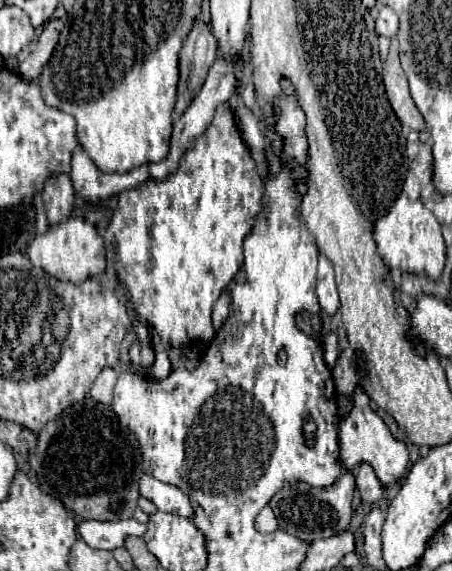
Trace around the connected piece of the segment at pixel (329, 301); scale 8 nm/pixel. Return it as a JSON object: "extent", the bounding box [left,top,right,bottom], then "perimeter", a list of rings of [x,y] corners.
{"extent":[316,255,340,315],"perimeter":[[[320,255],[320,265],[318,265],[318,281],[316,281],[316,295],[320,299],[320,307],[324,313],[334,315],[340,301],[338,301],[338,291],[336,291],[336,281],[334,281],[334,269],[328,257]]]}

